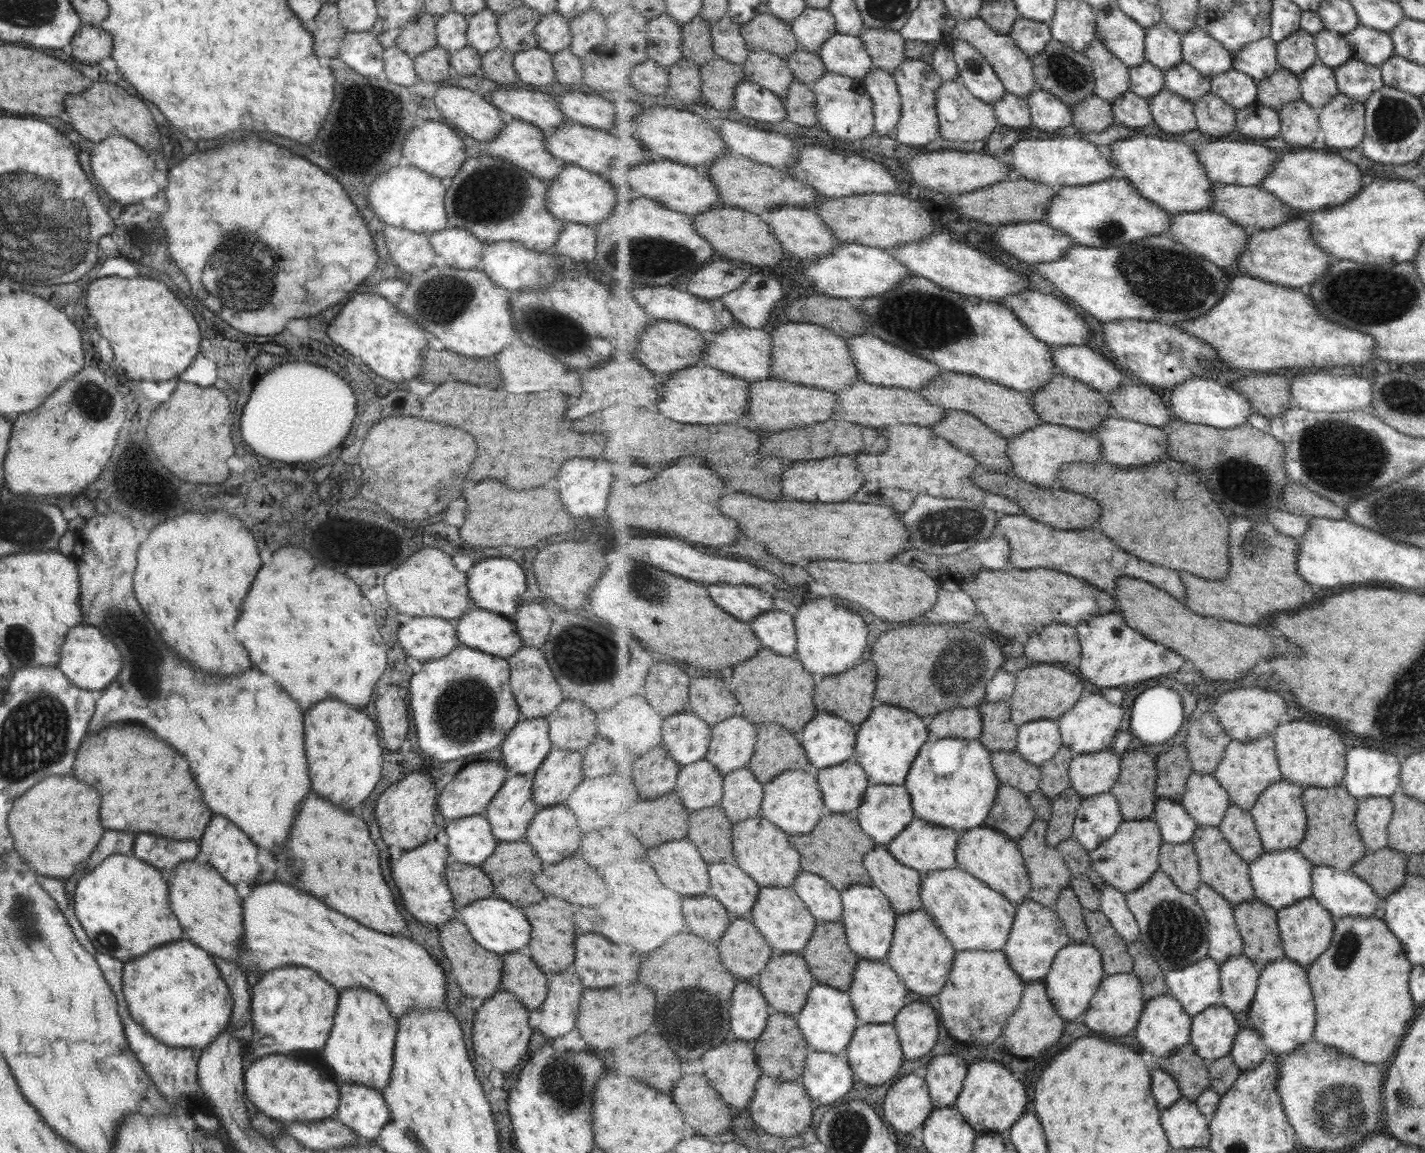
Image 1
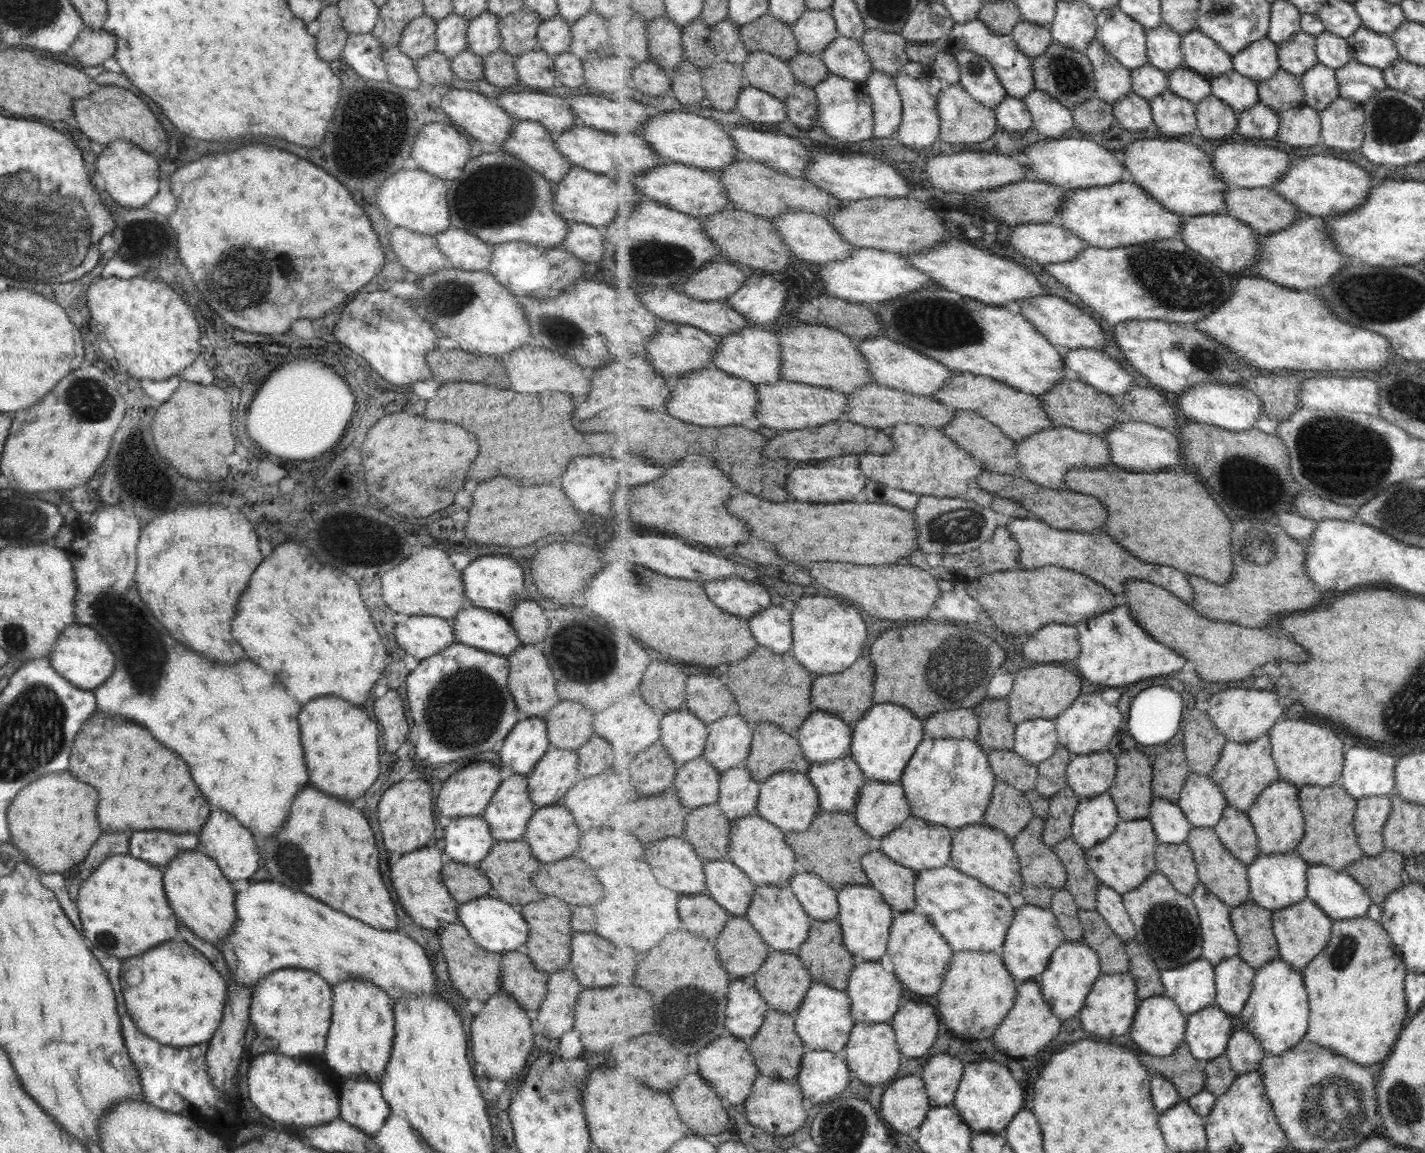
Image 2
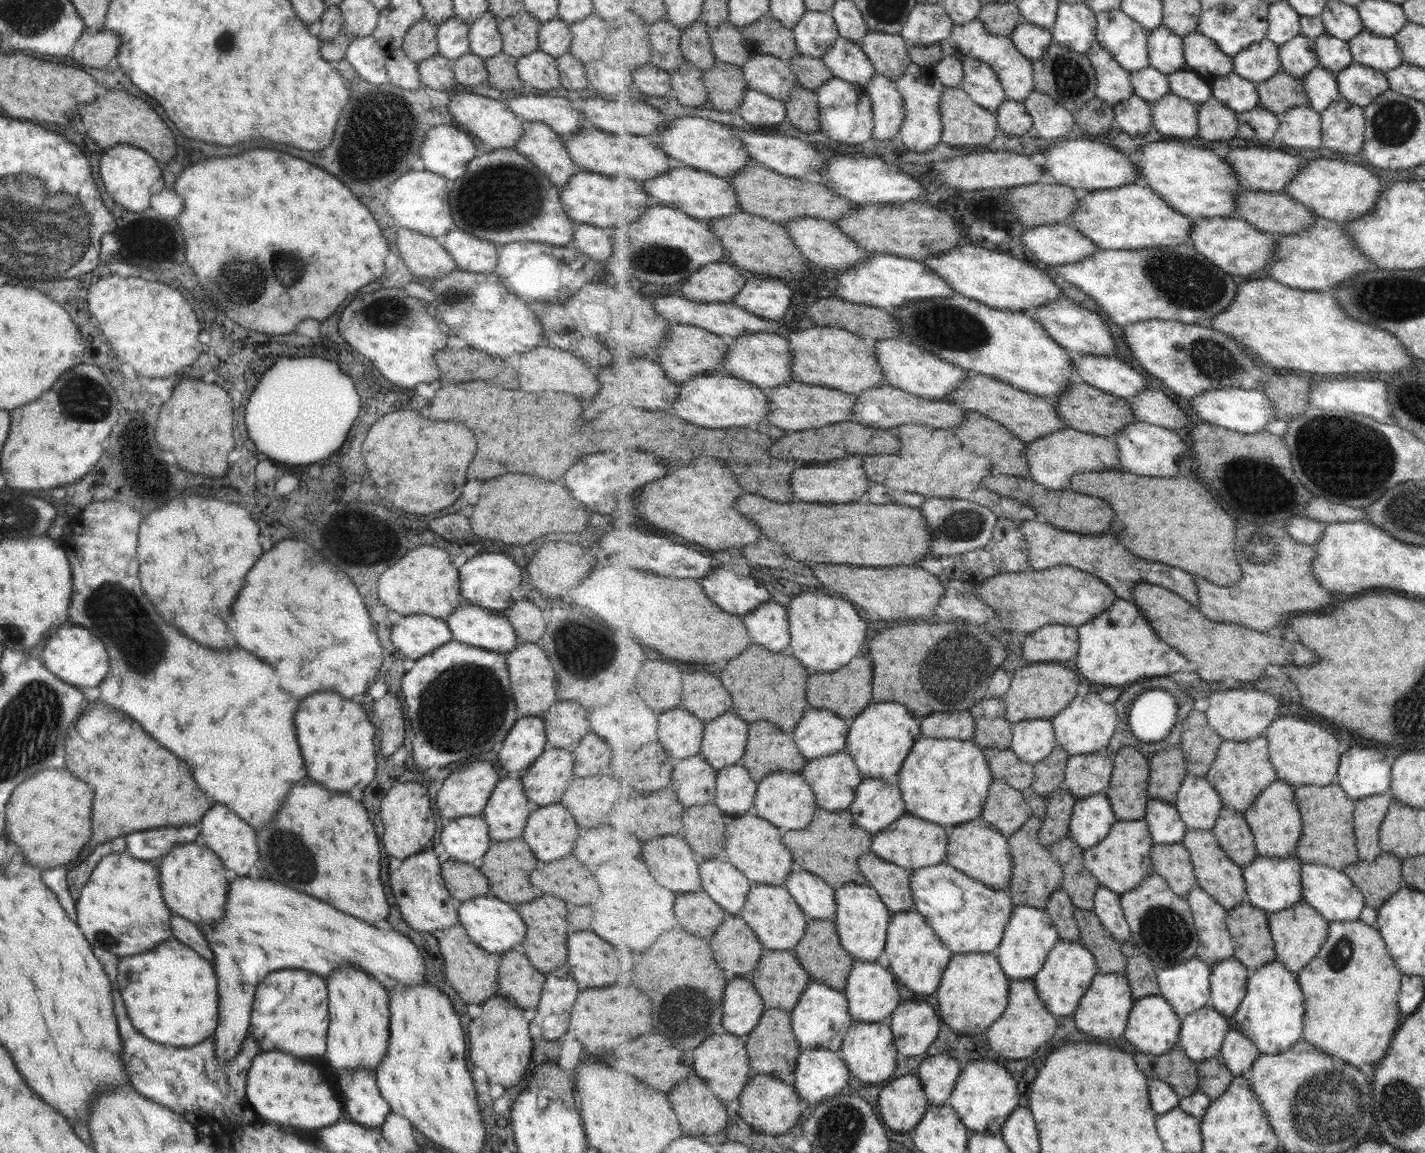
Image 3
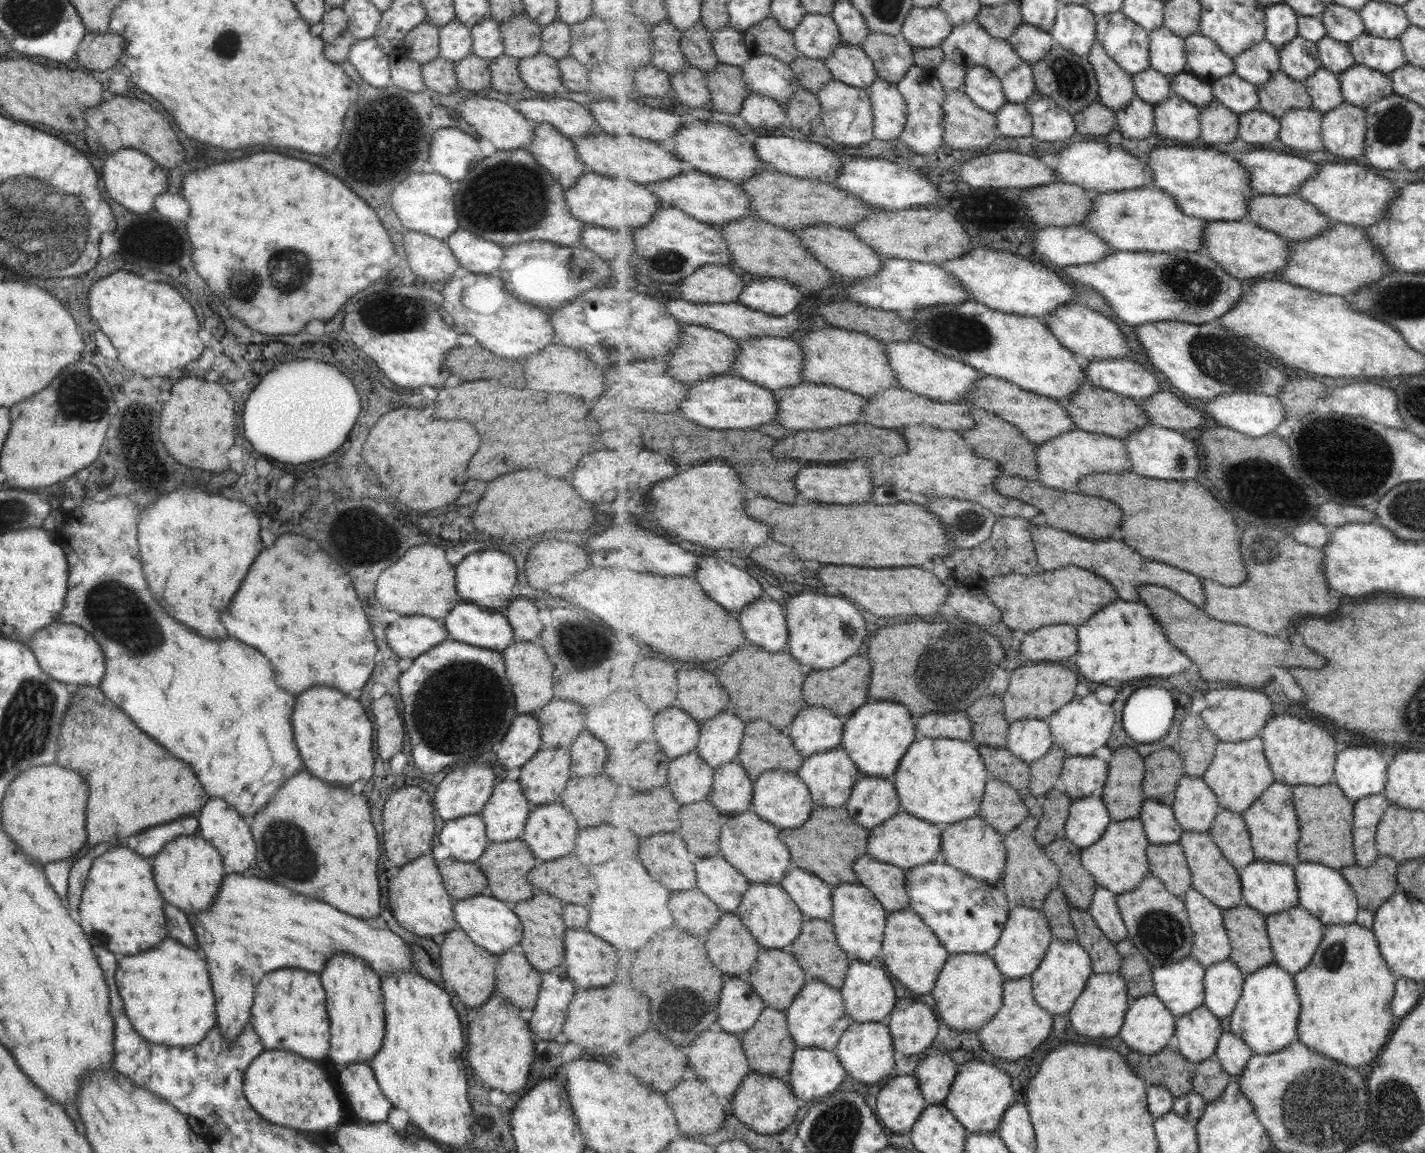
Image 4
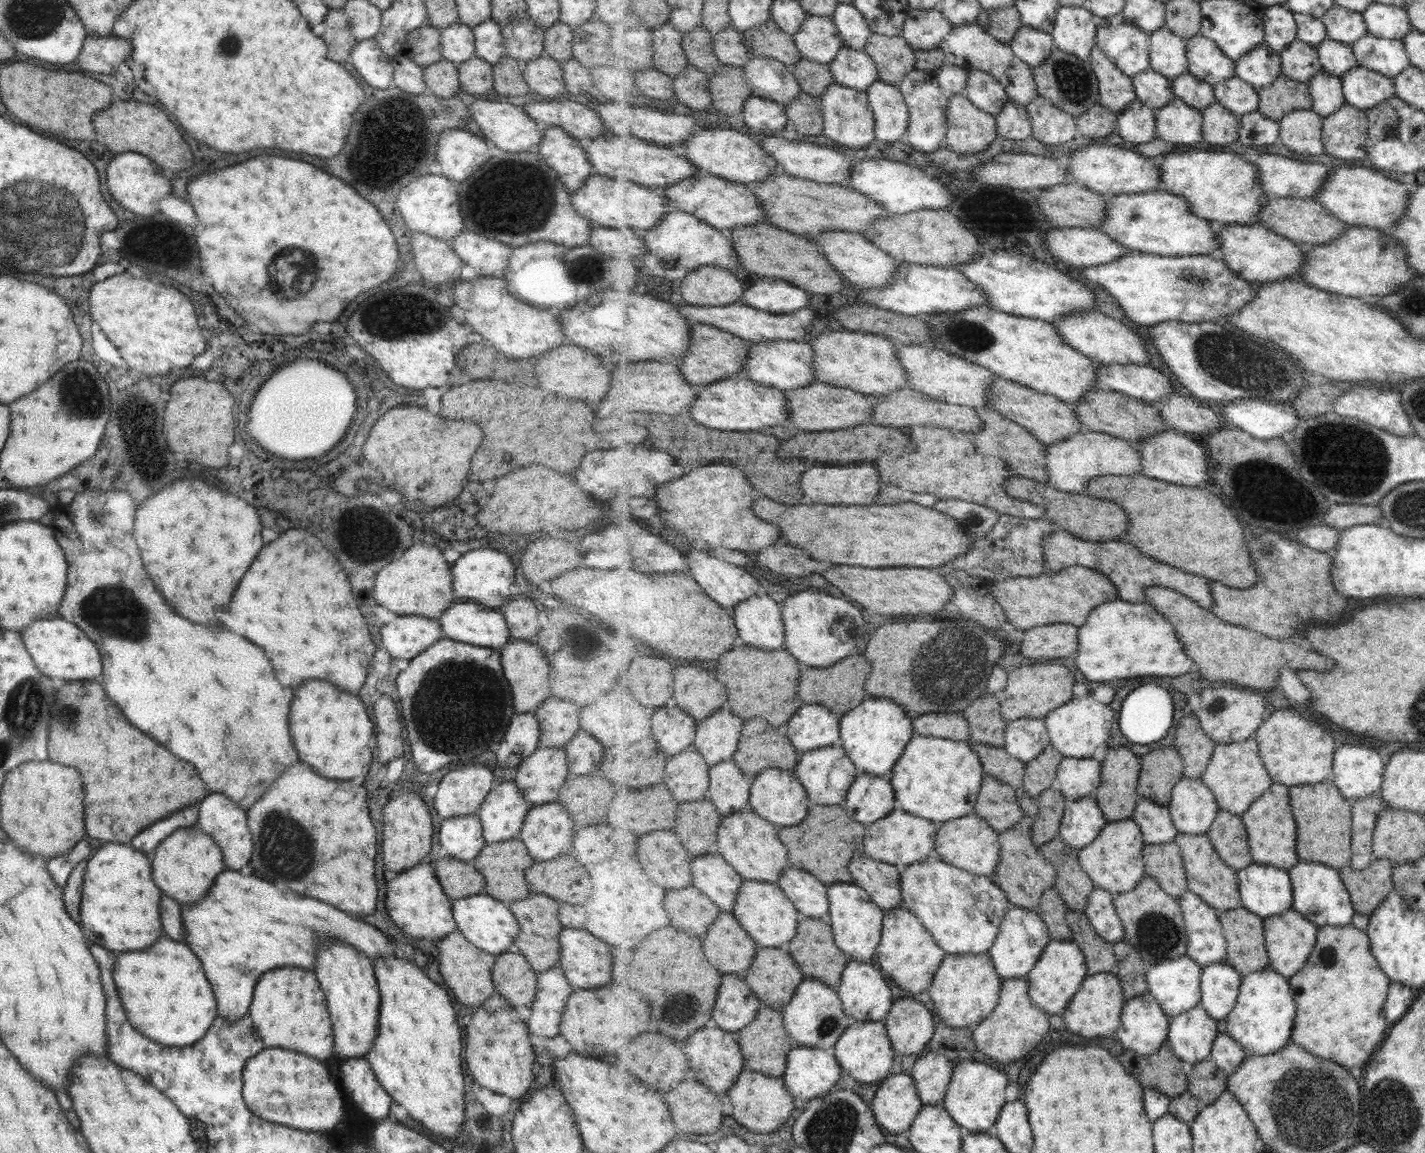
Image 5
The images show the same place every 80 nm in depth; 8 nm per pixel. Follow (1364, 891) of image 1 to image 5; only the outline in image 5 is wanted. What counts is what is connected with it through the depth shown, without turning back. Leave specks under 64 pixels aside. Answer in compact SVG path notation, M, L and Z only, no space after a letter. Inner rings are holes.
M1300 861L1289 871L1289 875L1294 892L1292 908L1311 922L1317 923L1319 927L1351 925L1356 910L1352 905L1348 887L1341 880L1339 870L1324 863Z

